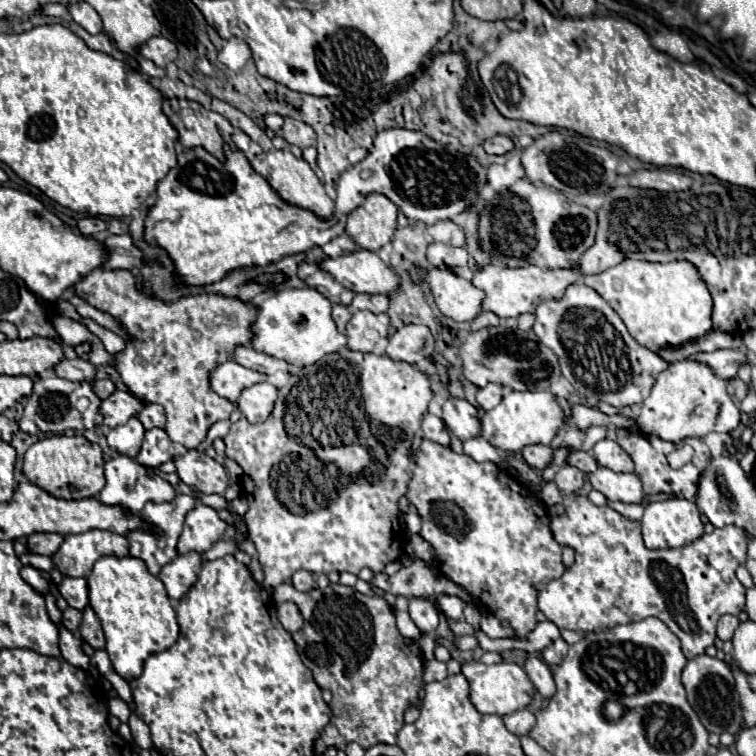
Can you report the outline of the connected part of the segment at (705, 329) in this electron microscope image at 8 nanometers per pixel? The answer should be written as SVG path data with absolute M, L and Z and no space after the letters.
M624 260L614 268L608 268L602 274L586 276L584 282L594 288L624 320L628 332L634 336L638 344L652 352L660 352L668 346L676 348L682 344L688 344L696 338L702 338L712 330L712 296L706 288L706 284L700 280L696 268L690 262L666 262L666 264L654 264L654 262L642 262L642 260Z

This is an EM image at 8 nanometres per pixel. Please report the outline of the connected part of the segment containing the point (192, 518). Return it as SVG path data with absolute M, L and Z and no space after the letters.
M198 504L188 512L184 530L178 538L178 554L186 552L206 552L210 550L224 534L226 522L218 518L218 512L210 506Z

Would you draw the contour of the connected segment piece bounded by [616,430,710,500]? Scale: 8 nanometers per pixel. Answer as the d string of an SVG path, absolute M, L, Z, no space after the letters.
M622 430L622 432L618 432L616 442L618 442L618 444L630 454L630 458L634 460L634 464L636 464L634 472L640 476L646 494L666 492L666 494L676 494L678 498L692 500L694 494L696 494L696 482L698 482L702 470L704 470L704 468L708 466L708 462L710 462L710 450L708 450L708 446L706 446L702 440L698 440L698 438L688 438L688 440L686 440L686 444L690 444L690 446L694 448L694 456L692 456L692 460L690 460L688 464L684 464L684 466L678 468L678 470L670 468L670 464L668 464L668 460L666 460L666 456L676 450L676 446L674 446L672 442L662 442L662 440L658 440L658 438L648 440L648 438L640 436L638 432L632 432L632 430Z

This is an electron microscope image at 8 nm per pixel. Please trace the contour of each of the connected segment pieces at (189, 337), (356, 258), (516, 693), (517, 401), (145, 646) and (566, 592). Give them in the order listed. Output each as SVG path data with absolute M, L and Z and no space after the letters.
M96 268L86 278L76 282L72 288L76 296L84 298L94 308L112 314L118 318L128 332L134 336L134 340L126 342L126 348L118 354L114 354L114 366L120 372L124 384L128 390L140 398L144 404L154 402L164 406L166 410L166 432L172 442L182 444L184 448L198 448L198 444L204 440L206 430L218 422L230 416L234 410L234 404L220 398L208 382L210 370L214 370L218 364L232 358L232 352L236 346L250 342L252 332L250 324L256 318L256 308L252 304L244 304L238 298L226 298L220 294L198 294L198 296L184 296L172 304L166 304L162 300L156 300L152 296L146 296L140 288L136 288L136 276L132 276L128 270L104 270Z
M370 250L326 258L320 268L332 274L352 292L392 294L392 290L400 288L400 276Z
M472 660L472 662L462 664L462 674L466 676L466 680L470 684L470 700L472 700L474 708L482 714L508 715L526 708L532 700L530 692L534 692L534 686L532 686L530 678L526 676L524 668L520 668L518 664L502 662L502 664L488 666L484 662Z
M538 390L538 392L508 392L494 410L484 412L484 416L482 416L482 436L492 446L496 446L498 450L520 452L528 444L550 444L552 438L558 434L560 426L564 426L564 418L566 418L564 410L556 402L556 396L552 392L548 392L548 390Z
M102 556L88 576L88 594L90 606L96 610L104 628L106 652L110 654L114 670L124 680L140 676L142 664L152 652L166 650L178 640L176 612L168 600L164 584L148 572L140 558Z
M576 496L566 504L566 512L552 518L552 534L560 546L570 546L576 552L576 562L558 580L552 580L538 596L540 612L554 622L560 630L568 628L574 632L600 632L612 626L638 622L654 616L662 620L670 632L680 640L686 658L704 654L708 646L714 646L716 624L720 616L738 616L744 606L744 586L736 578L736 568L746 560L748 534L738 526L724 526L712 534L700 536L696 542L682 548L648 550L642 542L640 522L628 520L610 506L594 506L586 496Z

